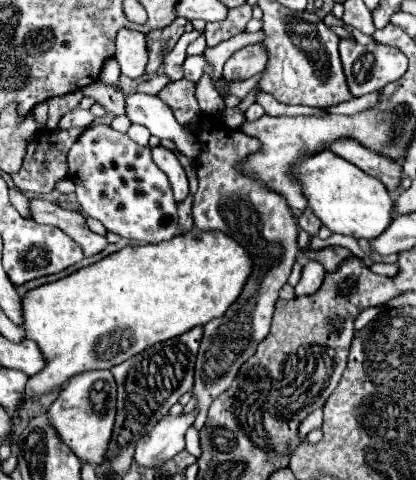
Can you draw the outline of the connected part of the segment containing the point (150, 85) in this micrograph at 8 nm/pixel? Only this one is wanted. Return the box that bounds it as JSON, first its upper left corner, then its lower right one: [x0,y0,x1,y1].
[137,74,171,94]

